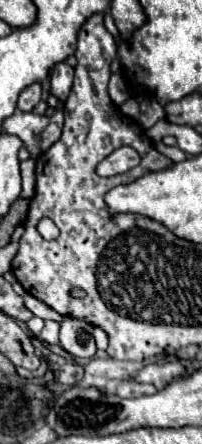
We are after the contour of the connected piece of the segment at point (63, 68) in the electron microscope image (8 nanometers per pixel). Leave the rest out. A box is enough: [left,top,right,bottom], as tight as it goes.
[51,62,73,102]

